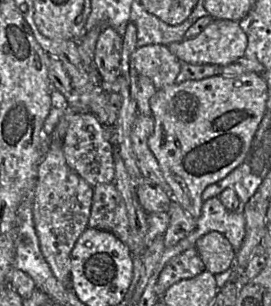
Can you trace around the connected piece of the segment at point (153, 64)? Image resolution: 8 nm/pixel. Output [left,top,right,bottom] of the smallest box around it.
[130,44,181,90]

